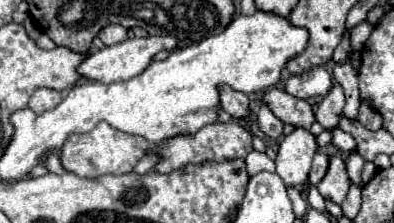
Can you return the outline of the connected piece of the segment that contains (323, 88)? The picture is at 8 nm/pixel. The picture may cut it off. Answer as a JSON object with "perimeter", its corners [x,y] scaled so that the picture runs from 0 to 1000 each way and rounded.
{"perimeter":[[[794,300],[764,336],[744,336],[723,372],[723,408],[764,444],[794,426],[830,426],[835,399],[840,399],[840,336],[825,300]]]}

